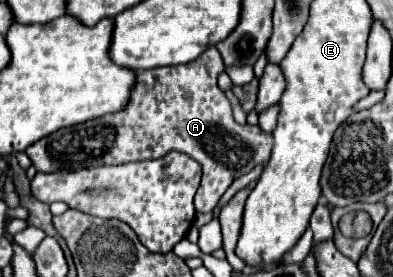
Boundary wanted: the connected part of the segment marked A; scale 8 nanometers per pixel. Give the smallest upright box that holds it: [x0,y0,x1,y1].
[26,47,272,213]

